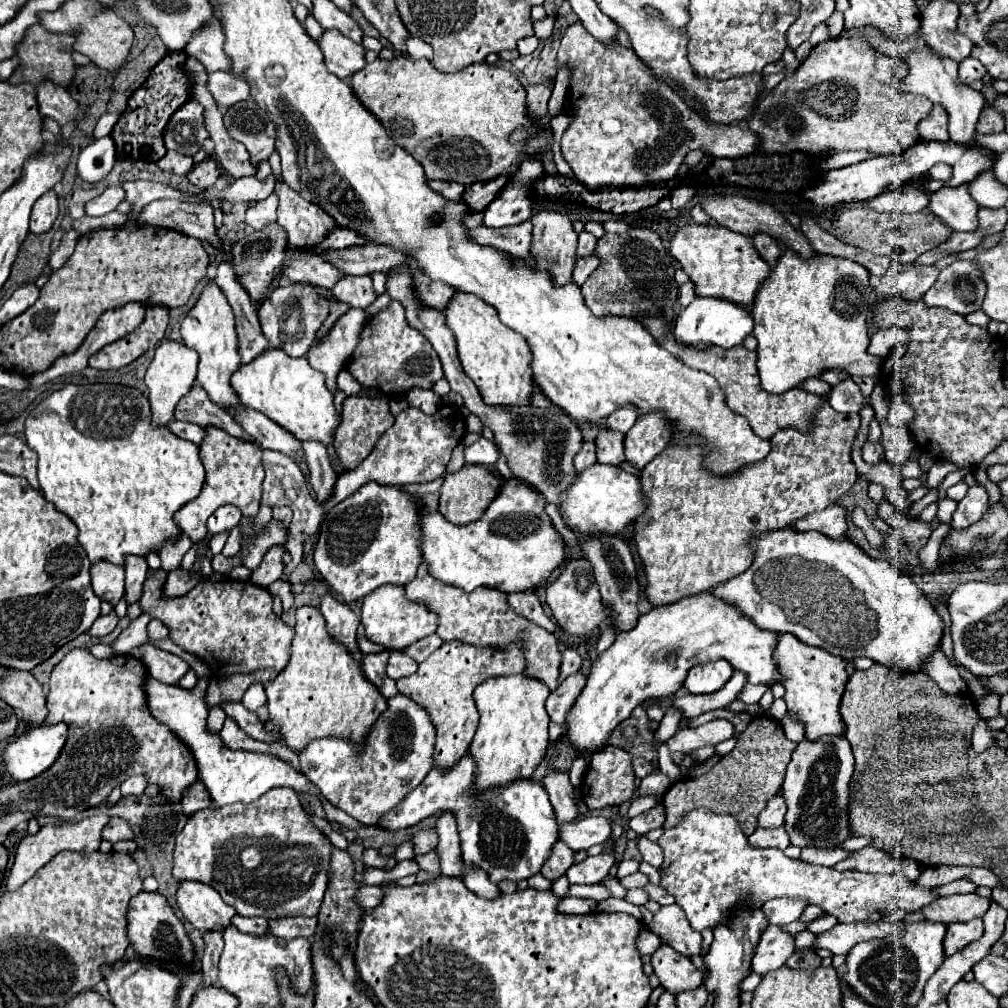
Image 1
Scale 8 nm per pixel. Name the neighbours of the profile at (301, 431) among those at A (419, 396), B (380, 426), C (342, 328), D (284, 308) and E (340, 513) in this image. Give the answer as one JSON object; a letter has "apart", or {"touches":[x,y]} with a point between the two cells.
{"A":"apart","B":{"touches":[338,427]},"C":{"touches":[319,371]},"D":{"touches":[287,353]},"E":"apart"}

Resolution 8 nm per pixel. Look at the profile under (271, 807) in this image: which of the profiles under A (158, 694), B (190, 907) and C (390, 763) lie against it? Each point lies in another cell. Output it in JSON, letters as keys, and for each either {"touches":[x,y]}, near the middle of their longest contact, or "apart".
{"A":{"touches":[256,799]},"B":{"touches":[216,890]},"C":"apart"}

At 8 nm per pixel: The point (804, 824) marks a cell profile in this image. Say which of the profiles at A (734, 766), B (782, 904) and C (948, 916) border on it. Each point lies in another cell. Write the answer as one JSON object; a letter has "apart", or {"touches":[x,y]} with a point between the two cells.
{"A":{"touches":[786,767]},"B":"apart","C":"apart"}

